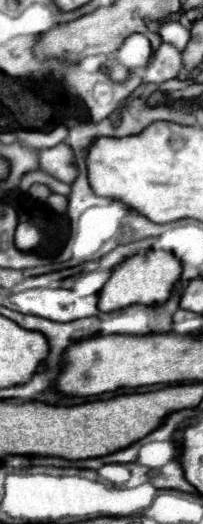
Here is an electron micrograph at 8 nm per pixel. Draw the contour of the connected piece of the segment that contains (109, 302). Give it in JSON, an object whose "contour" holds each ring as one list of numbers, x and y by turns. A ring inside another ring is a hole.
{"contour":[[150,250,146,256,136,254,112,270,108,282,98,294,98,308,100,312,114,312,114,310,128,308,132,304,142,304,142,306,166,304,172,296,174,284,180,280,180,274,182,274,182,268,178,258,168,252]]}

